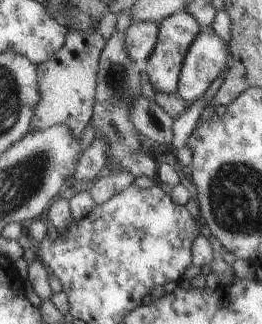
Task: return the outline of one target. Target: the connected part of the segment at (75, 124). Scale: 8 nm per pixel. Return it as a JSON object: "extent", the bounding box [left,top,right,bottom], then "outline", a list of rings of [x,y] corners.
{"extent":[30,28,105,139],"outline":[[[98,28],[89,31],[69,30],[62,47],[50,59],[37,65],[40,99],[31,119],[30,132],[63,124],[69,127],[75,138],[80,139],[82,131],[91,123],[99,57],[105,43]]]}

